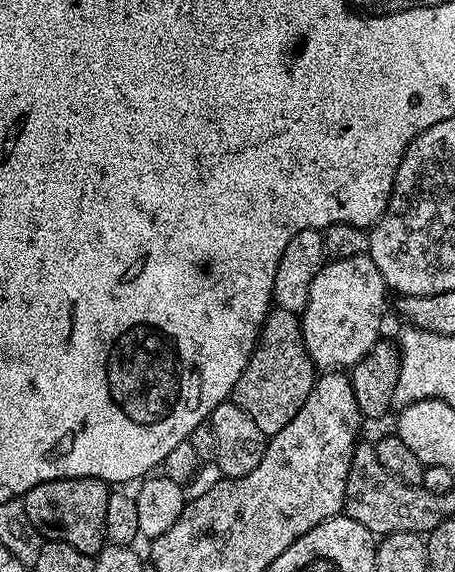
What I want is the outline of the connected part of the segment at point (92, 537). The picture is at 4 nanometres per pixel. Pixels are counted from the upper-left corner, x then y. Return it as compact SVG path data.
M66 477L33 487L21 500L29 523L37 527L44 539L69 543L69 547L77 547L77 551L94 555L103 550L107 541L105 510L109 507L111 492L108 482L96 477Z

